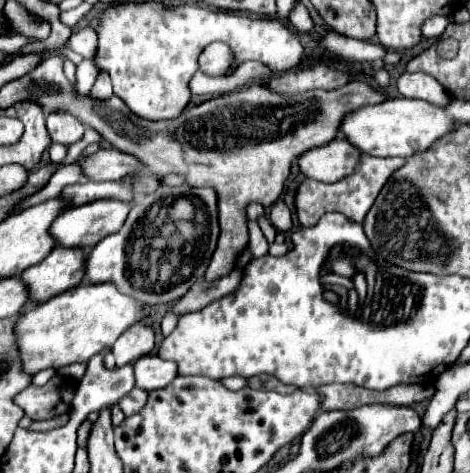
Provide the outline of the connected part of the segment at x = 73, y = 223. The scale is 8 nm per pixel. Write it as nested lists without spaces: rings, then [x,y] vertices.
[[[99,199],[99,201],[91,201],[91,203],[85,203],[81,207],[73,207],[69,211],[63,211],[51,225],[49,229],[49,235],[53,237],[55,245],[59,247],[77,247],[77,249],[83,249],[83,251],[89,251],[95,243],[99,243],[103,237],[115,233],[127,213],[131,209],[131,203],[121,203],[121,201],[113,201],[113,199]]]

